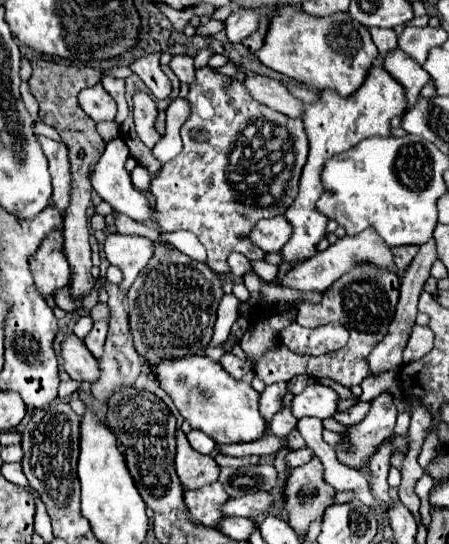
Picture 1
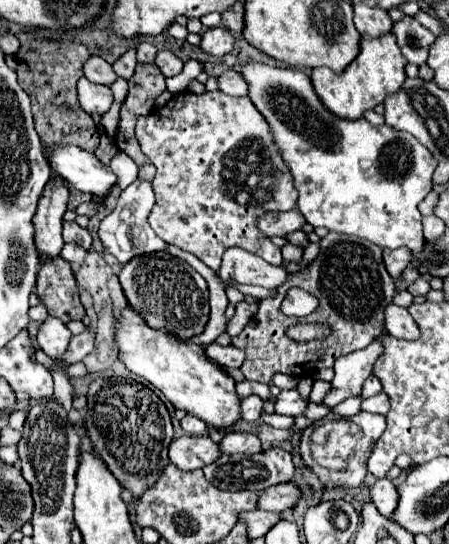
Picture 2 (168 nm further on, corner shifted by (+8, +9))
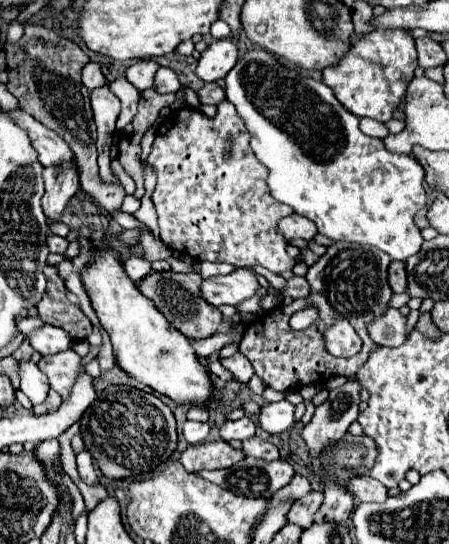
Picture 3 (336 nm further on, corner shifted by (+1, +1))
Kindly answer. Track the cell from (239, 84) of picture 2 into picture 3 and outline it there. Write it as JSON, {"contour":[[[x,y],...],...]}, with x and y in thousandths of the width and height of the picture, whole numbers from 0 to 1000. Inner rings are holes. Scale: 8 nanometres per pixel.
{"contour":[[[463,153],[463,156],[454,156],[441,167],[441,186],[450,193],[486,193],[499,182],[503,182],[503,175],[499,175],[499,167],[481,153]]]}

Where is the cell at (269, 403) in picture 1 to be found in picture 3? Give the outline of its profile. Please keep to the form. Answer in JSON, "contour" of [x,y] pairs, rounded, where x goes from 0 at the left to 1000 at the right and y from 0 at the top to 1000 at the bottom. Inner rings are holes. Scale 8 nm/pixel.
{"contour":[[[539,767],[530,774],[503,774],[494,785],[490,785],[490,807],[494,811],[517,811],[517,807],[557,807],[566,803],[566,792],[570,792],[570,778],[552,767]]]}

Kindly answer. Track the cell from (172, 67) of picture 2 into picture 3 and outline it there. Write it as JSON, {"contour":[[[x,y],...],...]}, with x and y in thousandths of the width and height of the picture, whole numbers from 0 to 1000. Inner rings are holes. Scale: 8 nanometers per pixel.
{"contour":[[[356,123],[343,138],[343,167],[347,171],[392,171],[401,164],[401,149],[379,123]]]}

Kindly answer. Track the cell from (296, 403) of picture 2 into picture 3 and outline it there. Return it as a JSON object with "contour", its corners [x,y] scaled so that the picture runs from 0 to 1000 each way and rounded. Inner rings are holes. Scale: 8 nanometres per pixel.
{"contour":[[[637,733],[624,741],[597,741],[579,752],[575,778],[597,796],[628,796],[655,781],[655,744]]]}

